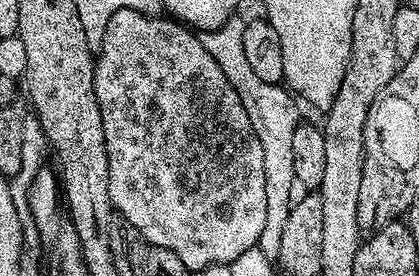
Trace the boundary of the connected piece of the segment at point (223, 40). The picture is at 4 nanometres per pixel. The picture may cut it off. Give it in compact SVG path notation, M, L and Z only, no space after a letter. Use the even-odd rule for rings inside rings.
M238 16L229 18L222 26L205 31L201 35L201 40L204 48L208 48L212 60L216 60L224 76L228 76L228 84L236 88L240 104L244 104L244 112L248 112L248 120L252 120L252 128L260 140L260 148L264 148L264 184L268 192L268 220L264 220L264 232L260 232L258 246L264 252L264 256L274 260L280 252L280 236L284 232L284 220L288 220L288 212L295 197L292 132L298 127L300 115L298 106L294 103L295 95L285 85L260 80L260 76L256 76L256 71L248 64L248 55L244 53L246 22L240 18Z

